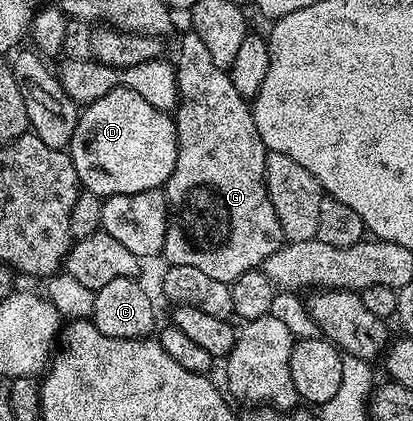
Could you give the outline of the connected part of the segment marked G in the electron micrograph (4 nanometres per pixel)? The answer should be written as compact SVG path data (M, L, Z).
M187 32L178 42L178 58L173 59L178 80L178 105L173 115L178 133L176 168L165 184L166 205L170 219L166 222L166 239L162 254L171 266L188 264L221 282L232 283L244 272L257 270L272 252L284 245L276 208L268 200L266 187L266 155L260 132L256 132L251 103L236 92L229 73L222 70L208 53L200 36Z

